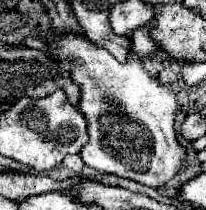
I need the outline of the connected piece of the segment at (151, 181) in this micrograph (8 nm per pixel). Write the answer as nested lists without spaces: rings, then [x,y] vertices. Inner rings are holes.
[[[49,30],[45,32],[45,38],[51,58],[57,62],[57,70],[67,72],[71,80],[81,88],[81,100],[77,110],[85,116],[89,134],[87,144],[79,152],[83,162],[101,174],[129,178],[151,188],[161,188],[167,180],[171,180],[185,166],[185,150],[179,146],[173,128],[177,96],[167,86],[163,86],[151,72],[147,72],[143,68],[143,62],[135,54],[129,54],[127,62],[119,62],[105,48],[95,46],[83,34],[75,32],[61,34],[57,30]]]

